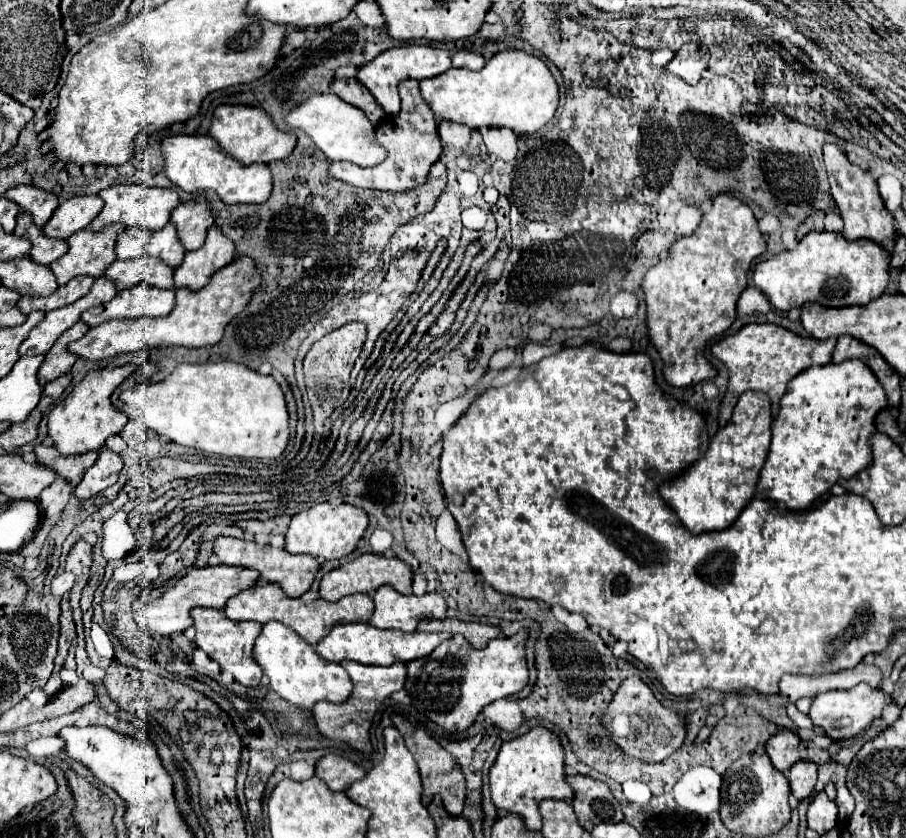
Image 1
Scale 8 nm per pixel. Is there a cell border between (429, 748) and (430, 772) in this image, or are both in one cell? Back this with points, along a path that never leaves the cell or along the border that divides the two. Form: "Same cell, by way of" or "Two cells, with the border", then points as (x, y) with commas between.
Same cell, by way of (434, 761)

